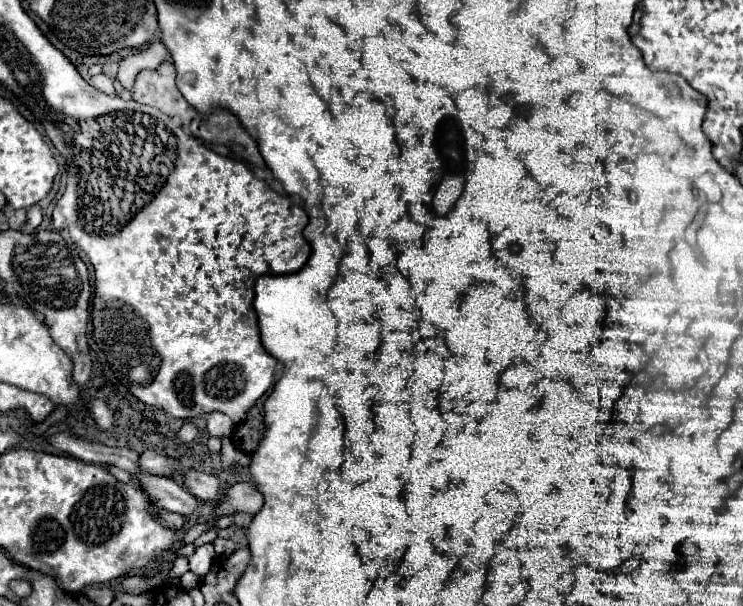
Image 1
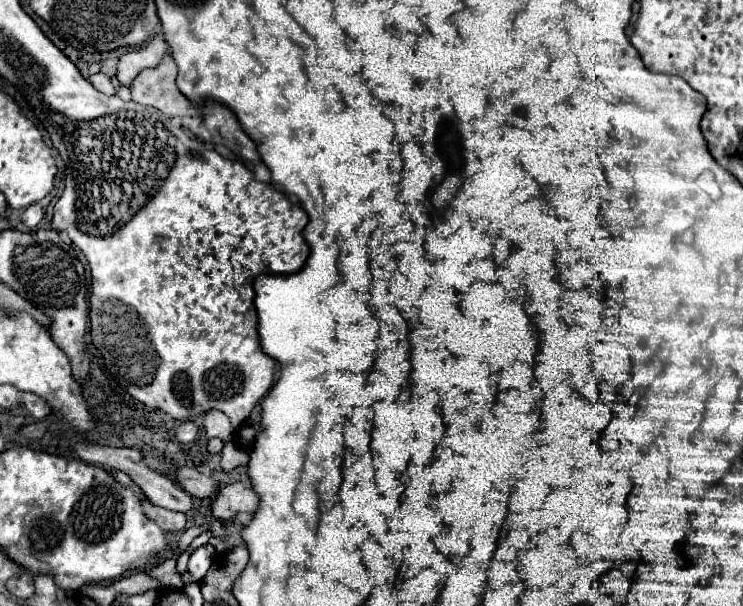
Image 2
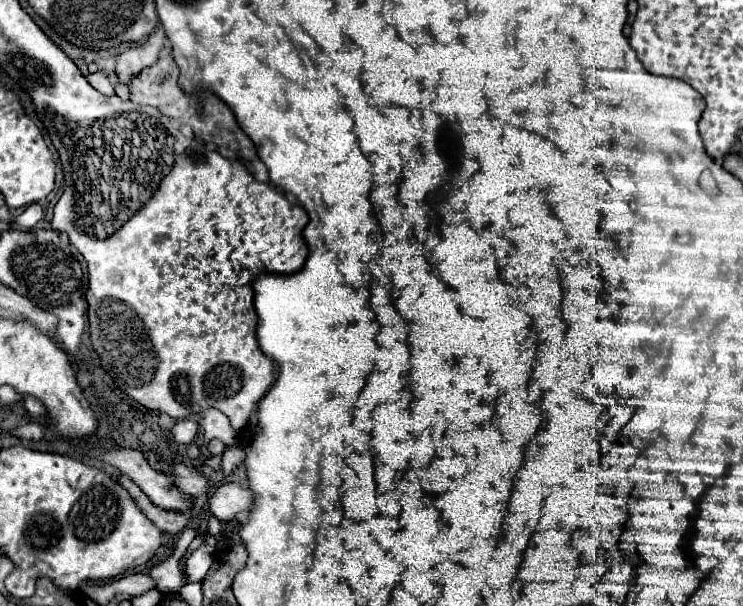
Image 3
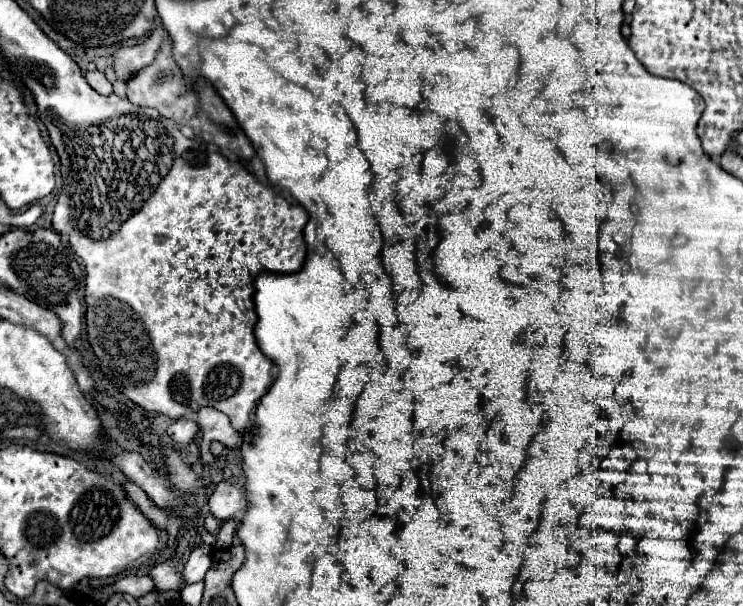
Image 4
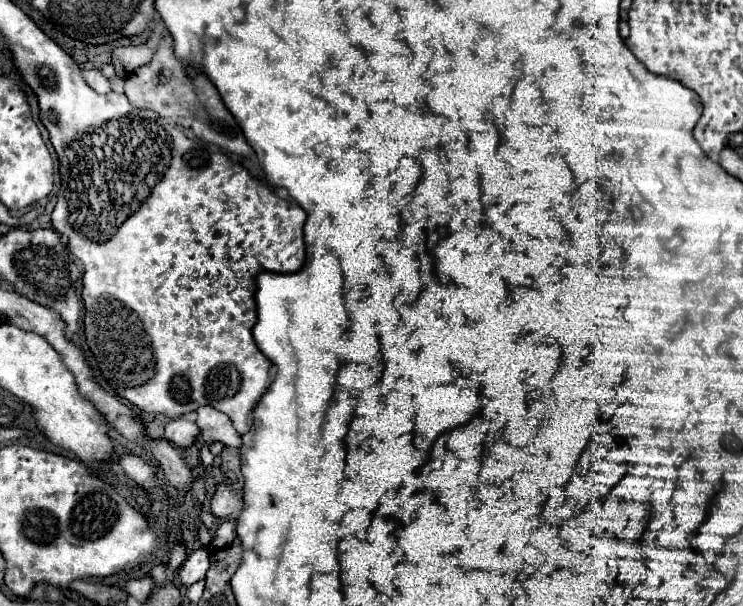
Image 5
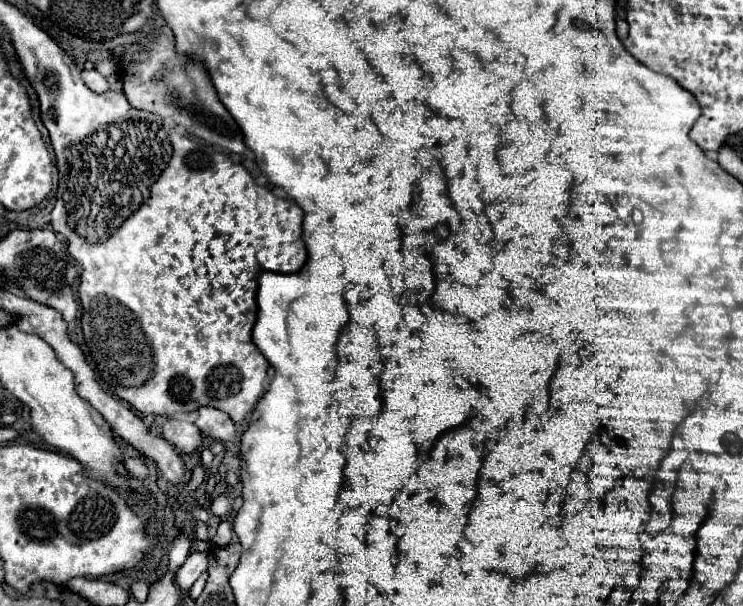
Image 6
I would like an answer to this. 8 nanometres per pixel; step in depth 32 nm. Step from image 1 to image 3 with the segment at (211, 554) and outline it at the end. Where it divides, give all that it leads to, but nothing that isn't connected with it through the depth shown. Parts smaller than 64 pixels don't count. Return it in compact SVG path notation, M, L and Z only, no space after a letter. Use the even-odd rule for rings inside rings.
M202 544L198 550L194 550L186 562L186 578L188 582L202 582L206 572L210 570L212 566L212 554L214 554L214 548L208 546L208 544Z

